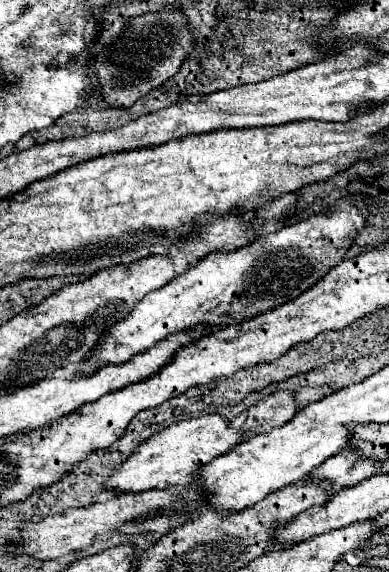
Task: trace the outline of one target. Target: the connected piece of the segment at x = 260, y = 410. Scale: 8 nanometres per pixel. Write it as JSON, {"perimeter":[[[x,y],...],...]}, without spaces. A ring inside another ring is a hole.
{"perimeter":[[[279,390],[269,394],[265,400],[257,402],[249,408],[247,422],[241,426],[241,430],[247,434],[247,438],[269,432],[275,426],[285,424],[297,414],[297,400],[293,390]]]}

